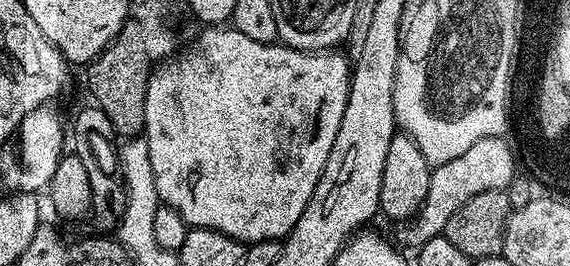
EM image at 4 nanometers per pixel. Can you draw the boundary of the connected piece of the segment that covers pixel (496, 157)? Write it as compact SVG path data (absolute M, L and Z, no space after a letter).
M494 135L479 139L461 157L453 157L453 161L445 161L445 165L434 168L429 181L429 193L425 193L423 207L413 218L406 220L398 228L400 244L408 243L412 249L418 249L425 245L433 237L443 234L445 225L469 197L477 197L477 193L486 191L506 191L507 187L517 176L515 161L517 165L516 152L511 152L506 138Z

